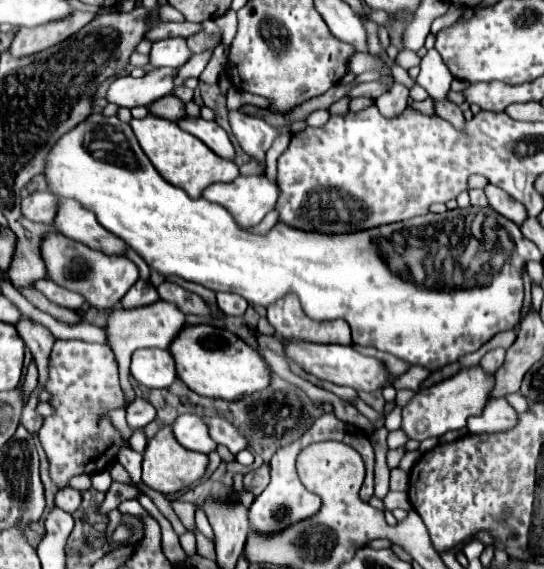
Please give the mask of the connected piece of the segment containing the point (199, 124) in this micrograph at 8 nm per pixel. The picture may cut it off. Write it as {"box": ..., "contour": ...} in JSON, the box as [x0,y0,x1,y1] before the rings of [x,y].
{"box":[176,117,234,159],"contour":[[[184,117],[178,119],[176,125],[186,131],[192,133],[194,137],[198,137],[202,143],[206,143],[216,155],[224,157],[224,159],[234,159],[234,147],[226,135],[226,131],[216,123],[216,121],[206,121],[202,117]]]}

